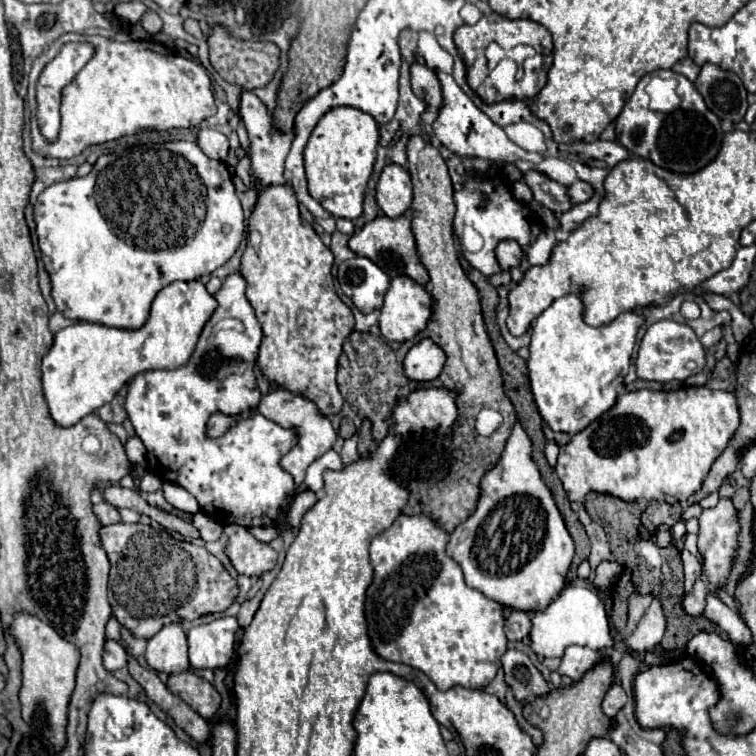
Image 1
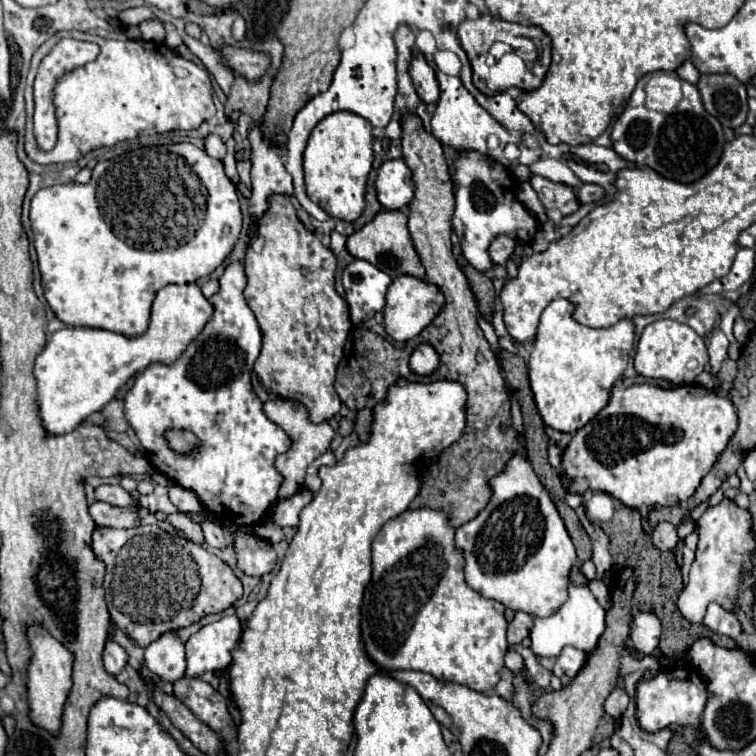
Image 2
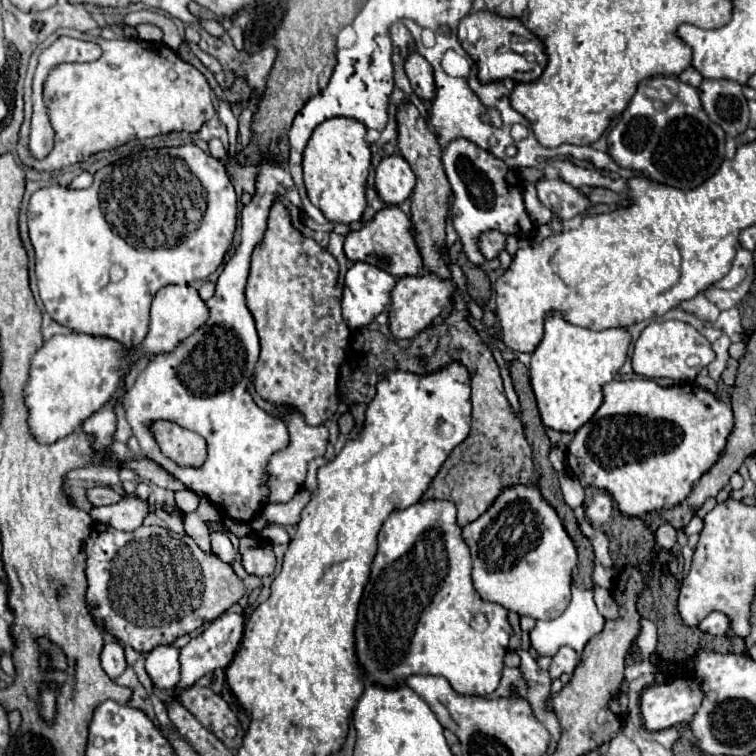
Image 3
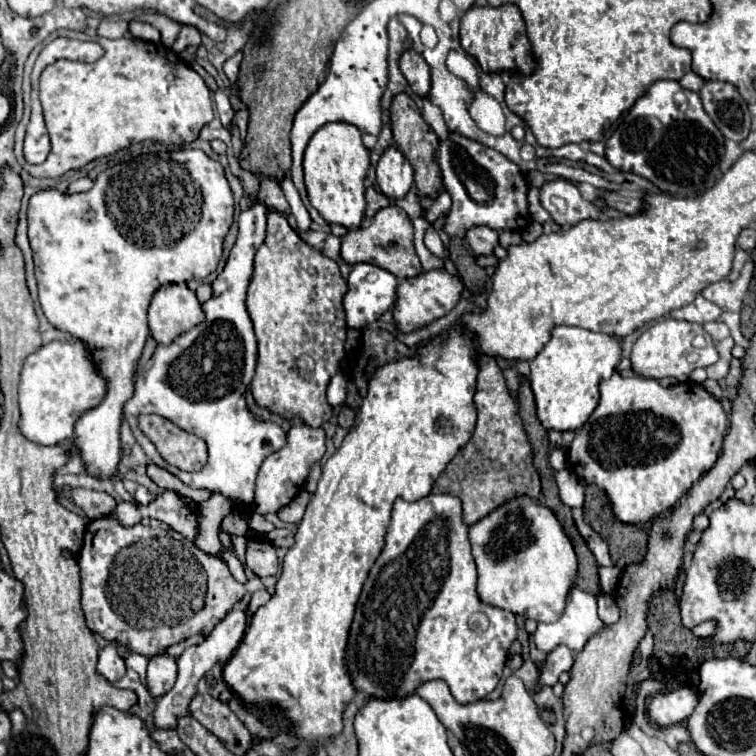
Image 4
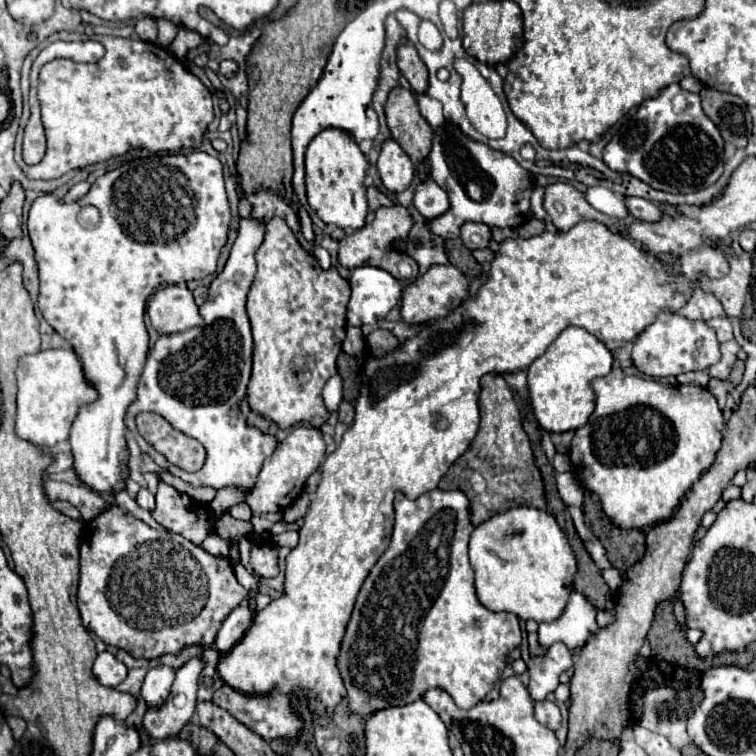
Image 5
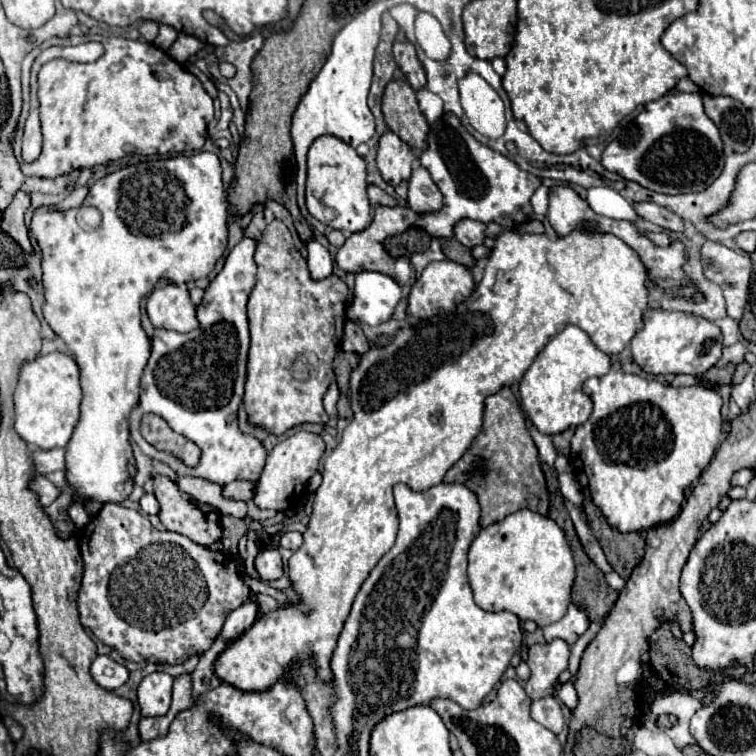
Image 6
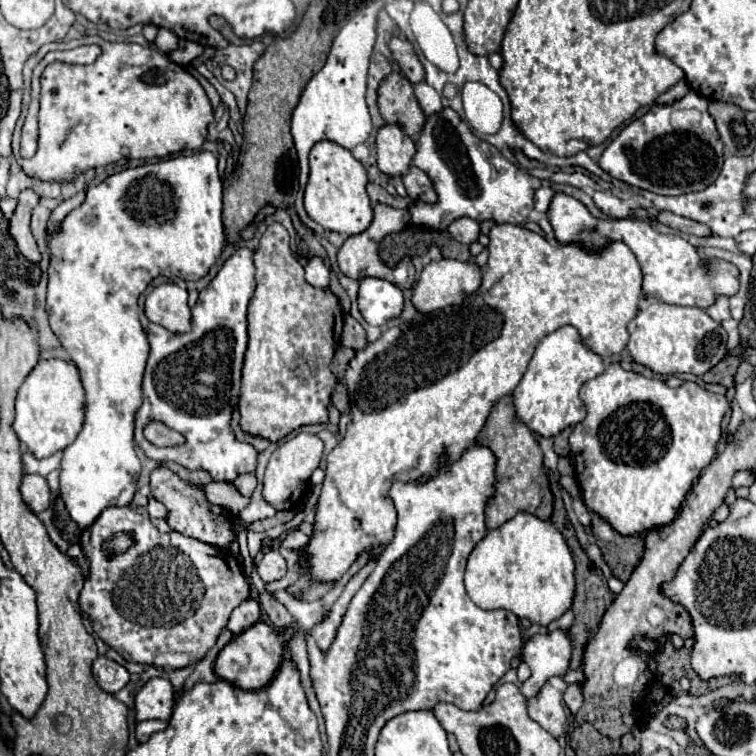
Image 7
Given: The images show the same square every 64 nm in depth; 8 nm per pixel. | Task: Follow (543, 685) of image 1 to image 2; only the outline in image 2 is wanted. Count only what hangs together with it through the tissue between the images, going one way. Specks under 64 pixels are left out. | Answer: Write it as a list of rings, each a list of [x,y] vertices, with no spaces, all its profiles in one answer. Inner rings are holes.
[[[514,648],[508,650],[508,654],[506,654],[506,658],[504,658],[504,664],[506,664],[506,668],[508,668],[512,674],[518,674],[518,672],[524,670],[524,660],[522,660],[522,656],[520,656]]]

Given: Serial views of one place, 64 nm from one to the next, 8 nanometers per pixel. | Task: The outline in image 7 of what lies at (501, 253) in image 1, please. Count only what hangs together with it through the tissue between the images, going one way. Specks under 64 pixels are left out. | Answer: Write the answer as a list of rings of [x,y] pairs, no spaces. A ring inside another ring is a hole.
[[[458,218],[448,226],[448,232],[462,244],[472,244],[480,236],[480,224],[472,218]]]

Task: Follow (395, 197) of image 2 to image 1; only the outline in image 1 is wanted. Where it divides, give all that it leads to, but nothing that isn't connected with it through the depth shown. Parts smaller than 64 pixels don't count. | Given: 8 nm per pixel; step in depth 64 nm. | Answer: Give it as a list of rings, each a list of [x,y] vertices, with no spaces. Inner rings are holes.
[[[390,164],[382,170],[376,184],[376,202],[390,218],[402,216],[412,204],[412,182],[406,168]]]

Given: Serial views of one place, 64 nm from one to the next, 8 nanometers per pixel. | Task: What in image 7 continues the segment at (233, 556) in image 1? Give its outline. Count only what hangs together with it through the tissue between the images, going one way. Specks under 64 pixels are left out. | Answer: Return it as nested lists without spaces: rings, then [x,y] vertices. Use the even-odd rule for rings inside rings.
[[[270,550],[256,564],[256,570],[258,570],[258,574],[264,582],[274,582],[274,580],[280,580],[286,574],[286,562],[280,556],[280,552]]]

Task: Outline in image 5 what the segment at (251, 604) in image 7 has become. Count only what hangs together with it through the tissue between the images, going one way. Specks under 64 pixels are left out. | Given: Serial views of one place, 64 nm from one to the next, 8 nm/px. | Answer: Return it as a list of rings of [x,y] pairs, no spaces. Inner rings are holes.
[[[248,604],[234,608],[228,614],[228,618],[222,622],[216,640],[212,642],[212,648],[220,654],[226,654],[228,650],[232,650],[234,644],[240,642],[240,638],[250,628],[250,624],[252,624],[252,610],[248,608]]]

